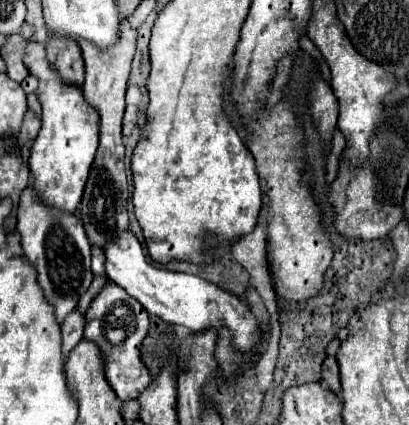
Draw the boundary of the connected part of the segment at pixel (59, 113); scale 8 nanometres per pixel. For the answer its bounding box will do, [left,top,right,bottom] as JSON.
[24,42,100,212]

